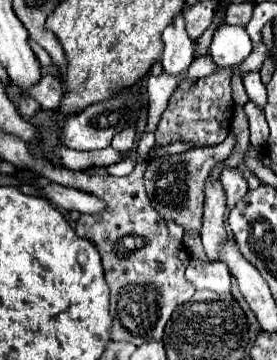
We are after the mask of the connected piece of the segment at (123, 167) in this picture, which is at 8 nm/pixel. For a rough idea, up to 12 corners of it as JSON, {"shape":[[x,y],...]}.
{"shape":[[136,151],[129,157],[106,167],[113,176],[126,176],[134,169],[138,157]]}

